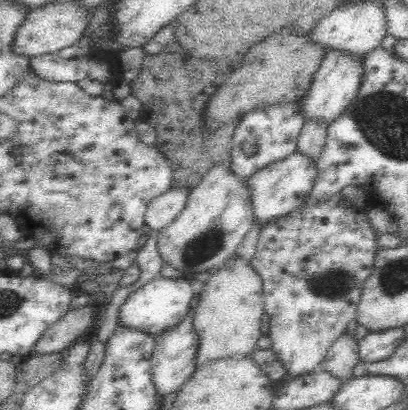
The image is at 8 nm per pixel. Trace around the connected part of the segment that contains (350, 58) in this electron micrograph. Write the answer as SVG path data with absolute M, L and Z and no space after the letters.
M328 50L323 63L316 72L311 89L303 96L303 111L305 119L329 119L331 122L337 118L342 110L358 96L361 84L364 82L366 56L358 56L347 50Z

